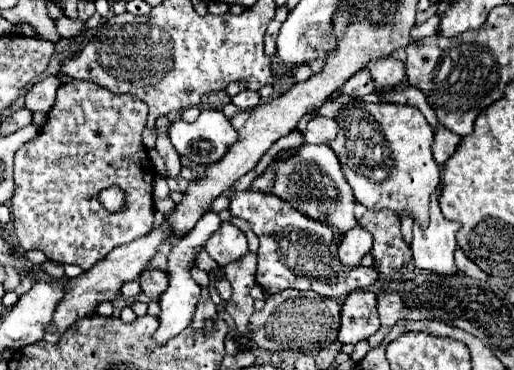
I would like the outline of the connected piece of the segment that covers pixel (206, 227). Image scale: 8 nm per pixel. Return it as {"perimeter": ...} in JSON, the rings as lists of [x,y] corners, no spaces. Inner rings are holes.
{"perimeter":[[[209,212],[205,214],[205,218],[201,218],[201,222],[197,222],[197,226],[171,250],[169,254],[169,264],[167,264],[167,272],[169,272],[169,290],[161,296],[159,304],[161,304],[161,314],[159,314],[159,330],[153,334],[153,340],[157,342],[157,346],[165,344],[167,340],[171,340],[173,336],[177,336],[181,330],[185,330],[193,318],[193,312],[195,312],[195,306],[197,306],[197,300],[199,300],[199,294],[201,294],[201,288],[199,284],[191,278],[189,274],[189,268],[193,266],[193,260],[195,260],[195,254],[197,254],[197,248],[203,246],[207,242],[207,238],[219,228],[221,220],[219,220],[218,213]]]}

